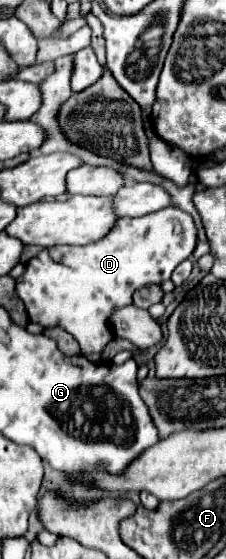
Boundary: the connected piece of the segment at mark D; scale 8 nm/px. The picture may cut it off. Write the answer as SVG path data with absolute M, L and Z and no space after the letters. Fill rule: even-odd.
M162 208L162 212L152 212L150 216L120 218L114 224L114 232L108 232L104 240L96 240L86 246L54 246L46 248L26 262L24 274L16 280L16 294L24 302L28 320L40 324L42 328L60 326L80 344L84 356L92 352L102 352L104 346L114 340L110 328L110 316L114 310L130 306L132 294L146 284L162 284L170 280L174 268L184 262L196 246L196 226L190 214L178 208Z

